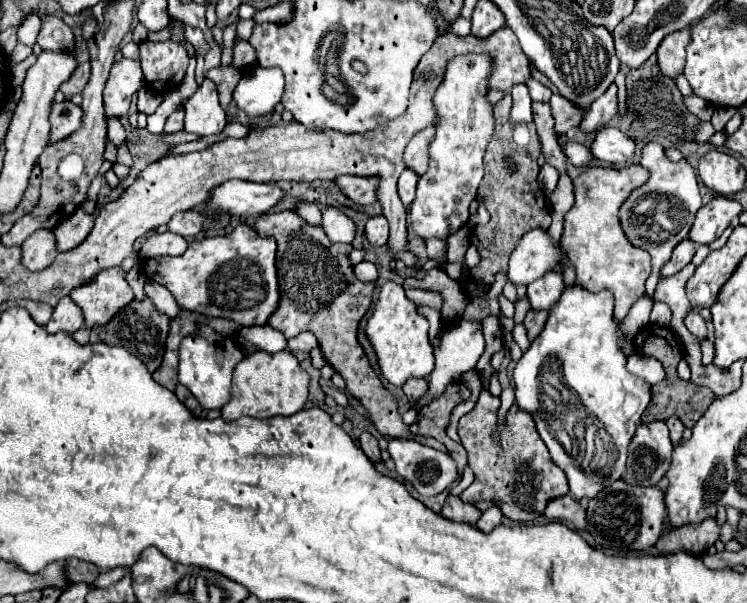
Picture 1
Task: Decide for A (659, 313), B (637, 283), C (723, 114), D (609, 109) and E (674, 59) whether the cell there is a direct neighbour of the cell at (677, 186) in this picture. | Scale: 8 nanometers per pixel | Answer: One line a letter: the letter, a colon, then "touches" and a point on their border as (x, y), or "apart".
A: apart
B: touches (621, 224)
C: apart
D: apart
E: apart

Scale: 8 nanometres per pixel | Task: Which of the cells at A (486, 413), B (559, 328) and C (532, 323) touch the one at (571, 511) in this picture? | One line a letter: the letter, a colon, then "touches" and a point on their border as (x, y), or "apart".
A: touches (553, 499)
B: touches (573, 498)
C: apart

